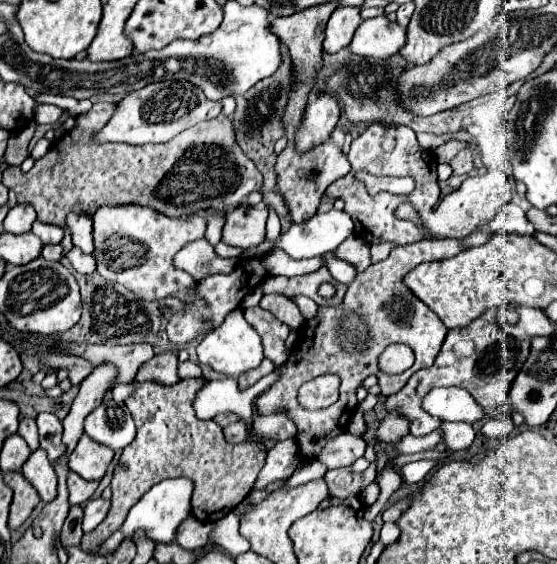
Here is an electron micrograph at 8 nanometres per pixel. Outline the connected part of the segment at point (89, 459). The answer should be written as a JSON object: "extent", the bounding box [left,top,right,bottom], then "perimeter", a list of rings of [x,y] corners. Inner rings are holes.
{"extent":[69,433,113,481],"perimeter":[[[83,433],[77,447],[69,455],[69,469],[89,481],[99,481],[103,479],[111,459],[113,459],[113,449],[99,445],[97,441],[89,439],[89,435]]]}

